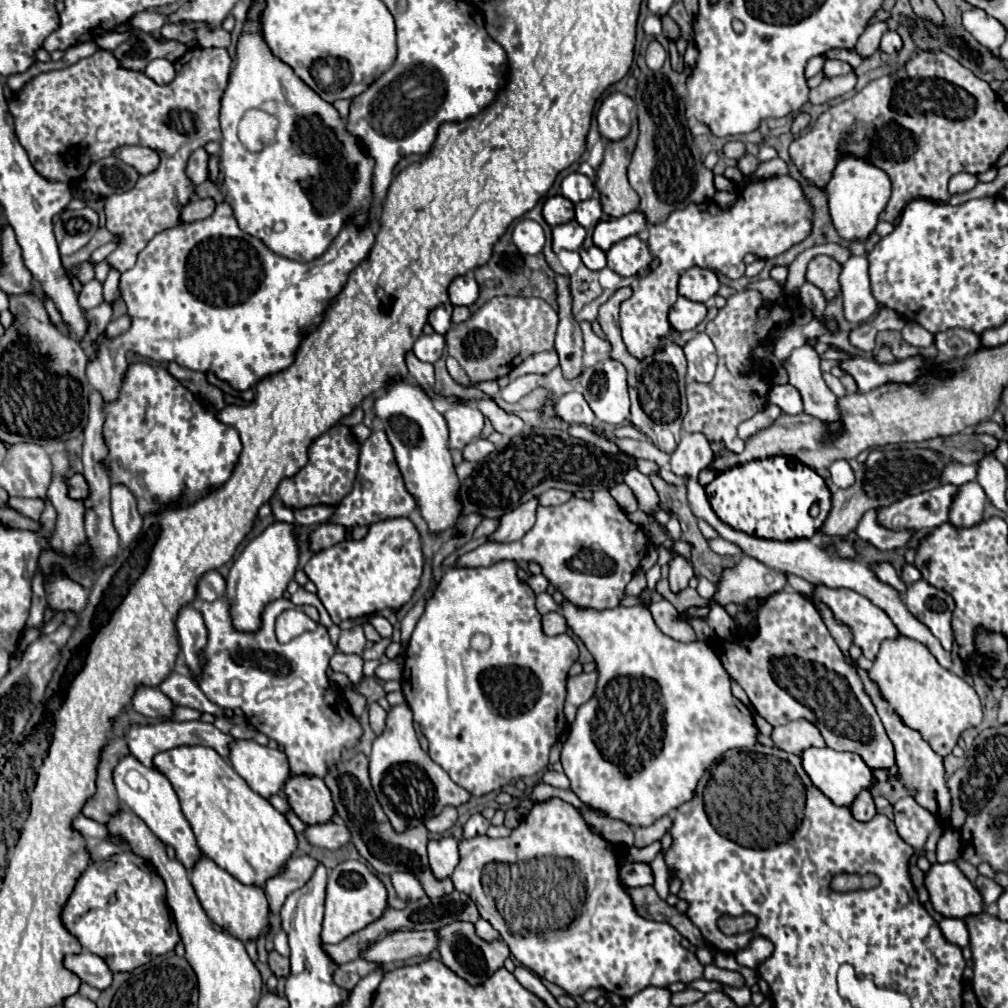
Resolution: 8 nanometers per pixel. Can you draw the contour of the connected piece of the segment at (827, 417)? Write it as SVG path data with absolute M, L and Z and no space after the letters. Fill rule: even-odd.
M812 345L792 349L790 357L782 361L788 371L790 385L794 385L804 401L804 411L822 421L838 421L836 395L828 389L820 371L820 357Z

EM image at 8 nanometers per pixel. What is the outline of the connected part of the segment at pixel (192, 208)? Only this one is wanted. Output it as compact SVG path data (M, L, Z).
M192 199L186 207L184 207L184 213L182 213L182 221L184 223L192 223L192 221L198 221L198 219L206 219L214 213L214 199Z

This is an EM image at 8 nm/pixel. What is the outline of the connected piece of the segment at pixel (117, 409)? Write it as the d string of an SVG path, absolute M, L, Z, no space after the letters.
M150 363L128 365L118 399L104 403L104 415L102 439L108 447L108 455L102 461L102 467L106 467L112 485L126 485L134 493L140 515L160 513L164 505L186 507L196 503L214 491L214 485L224 485L230 479L242 451L236 429L220 423L216 415L164 367L154 367Z

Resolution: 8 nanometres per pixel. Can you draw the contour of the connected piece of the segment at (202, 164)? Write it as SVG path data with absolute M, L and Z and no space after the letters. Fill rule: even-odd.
M204 147L196 149L188 161L188 177L192 177L192 181L196 185L200 185L202 181L208 179L208 153Z

